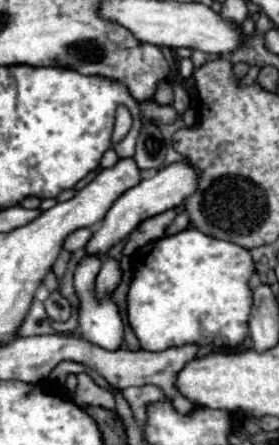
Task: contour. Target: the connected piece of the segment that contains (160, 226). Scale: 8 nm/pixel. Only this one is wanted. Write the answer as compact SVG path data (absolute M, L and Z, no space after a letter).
M171 209L171 211L159 213L159 215L151 217L151 219L143 221L143 223L129 235L127 245L125 245L125 249L123 249L123 255L133 255L137 249L145 247L147 243L161 239L161 237L165 235L167 225L175 219L175 215L177 215L177 213Z

